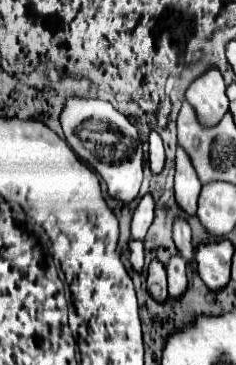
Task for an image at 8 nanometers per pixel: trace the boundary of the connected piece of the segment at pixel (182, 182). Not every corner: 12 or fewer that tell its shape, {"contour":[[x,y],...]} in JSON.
{"contour":[[177,147],[175,199],[193,215],[201,181],[185,149]]}

